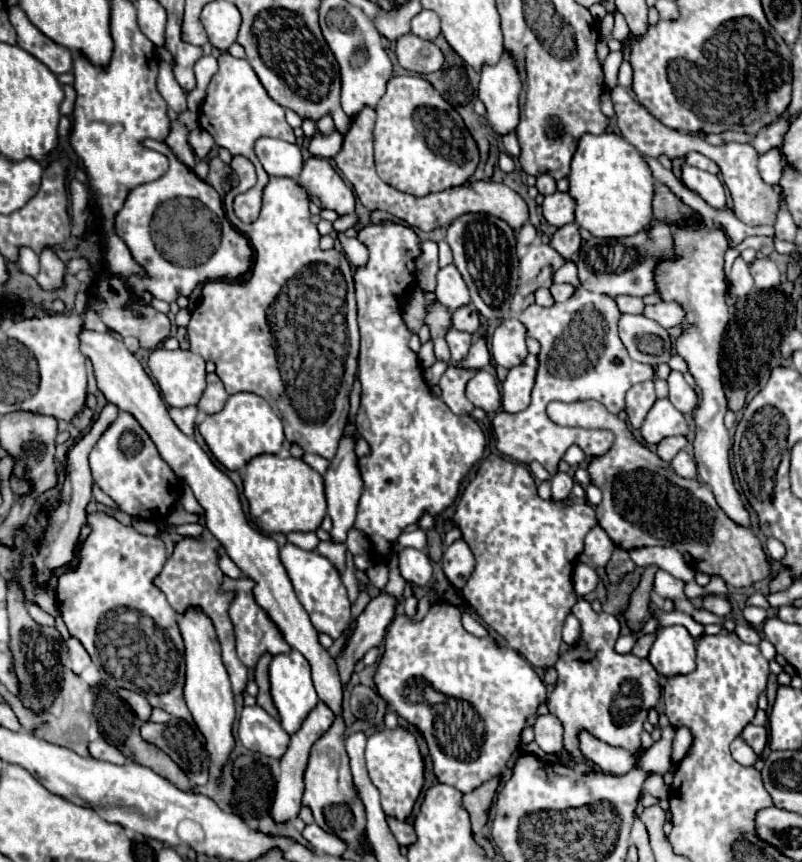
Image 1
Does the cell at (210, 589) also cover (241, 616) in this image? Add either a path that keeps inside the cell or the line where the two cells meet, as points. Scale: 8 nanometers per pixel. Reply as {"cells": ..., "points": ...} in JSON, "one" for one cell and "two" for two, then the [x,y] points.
{"cells":"two","points":[[225,576],[222,589],[235,591],[235,599],[230,605],[229,616],[235,631],[236,651],[240,661],[251,672]]}

